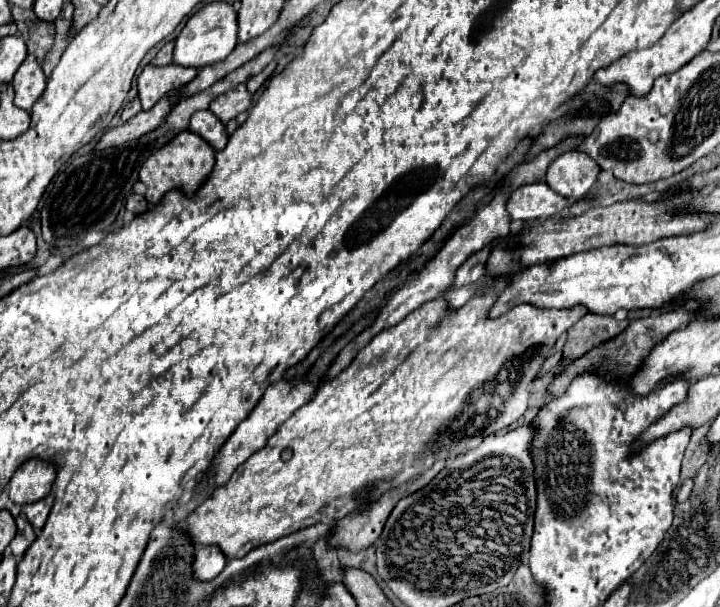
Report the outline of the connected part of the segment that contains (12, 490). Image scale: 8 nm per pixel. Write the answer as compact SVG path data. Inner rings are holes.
M31 459L19 467L9 481L9 499L17 505L35 503L51 491L55 467L43 459Z

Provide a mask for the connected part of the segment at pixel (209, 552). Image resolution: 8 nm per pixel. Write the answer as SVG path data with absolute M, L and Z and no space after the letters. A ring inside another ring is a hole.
M203 545L203 549L197 549L195 553L195 565L193 573L200 581L210 581L219 575L227 563L227 557L219 553L219 549L211 545Z

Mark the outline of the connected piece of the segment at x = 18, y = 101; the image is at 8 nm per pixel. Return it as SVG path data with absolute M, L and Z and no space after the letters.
M27 55L27 59L21 63L13 77L13 89L15 89L15 105L29 111L35 101L43 95L43 89L47 85L47 79L37 65L33 55Z

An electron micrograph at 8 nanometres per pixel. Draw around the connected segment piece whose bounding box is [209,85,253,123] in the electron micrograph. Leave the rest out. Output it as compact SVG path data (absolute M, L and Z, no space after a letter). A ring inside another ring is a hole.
M237 85L235 89L229 89L227 93L223 93L223 97L217 97L213 103L211 103L211 111L223 121L227 123L229 119L237 117L239 113L243 111L249 111L253 105L253 99L251 99L251 93L247 91L245 85Z

